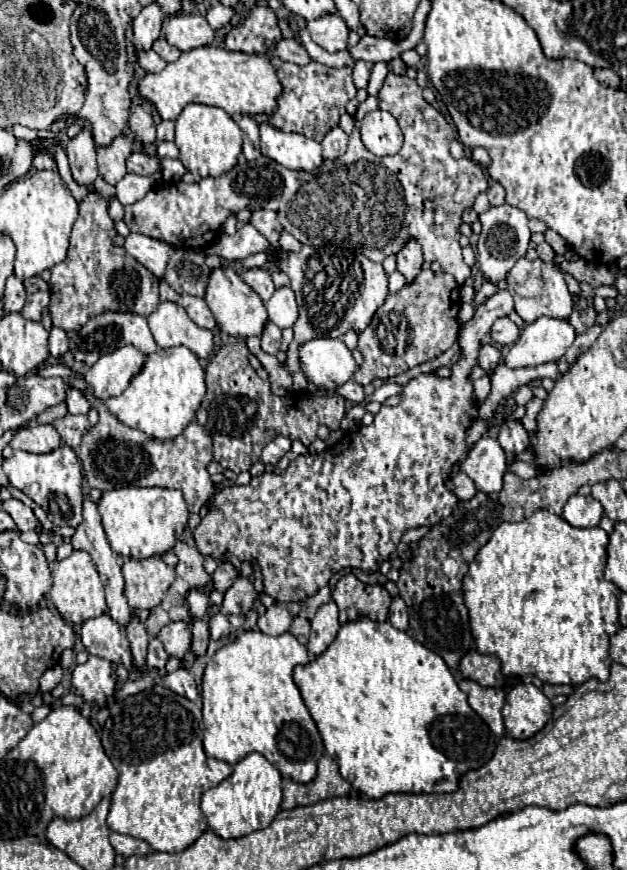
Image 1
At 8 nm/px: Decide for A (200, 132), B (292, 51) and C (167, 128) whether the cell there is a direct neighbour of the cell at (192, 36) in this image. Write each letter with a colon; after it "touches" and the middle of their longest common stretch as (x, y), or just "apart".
A: apart
B: apart
C: apart

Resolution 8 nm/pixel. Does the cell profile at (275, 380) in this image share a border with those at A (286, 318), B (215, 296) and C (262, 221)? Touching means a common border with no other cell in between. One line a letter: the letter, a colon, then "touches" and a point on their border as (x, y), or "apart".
A: apart
B: touches (250, 336)
C: apart

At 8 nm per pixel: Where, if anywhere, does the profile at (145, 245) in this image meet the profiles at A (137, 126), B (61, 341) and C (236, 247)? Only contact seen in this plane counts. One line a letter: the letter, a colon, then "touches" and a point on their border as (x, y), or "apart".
A: apart
B: apart
C: apart

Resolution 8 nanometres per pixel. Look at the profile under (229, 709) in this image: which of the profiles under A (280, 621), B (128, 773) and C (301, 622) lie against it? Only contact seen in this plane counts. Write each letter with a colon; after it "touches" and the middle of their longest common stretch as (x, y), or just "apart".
A: touches (271, 634)
B: touches (202, 740)
C: touches (296, 639)

